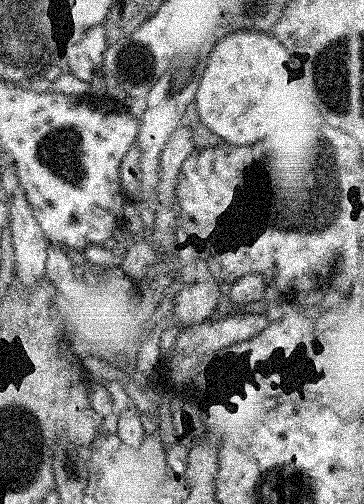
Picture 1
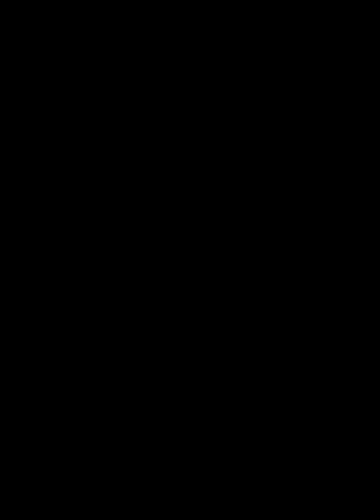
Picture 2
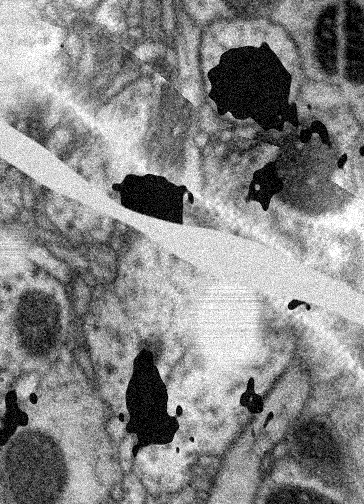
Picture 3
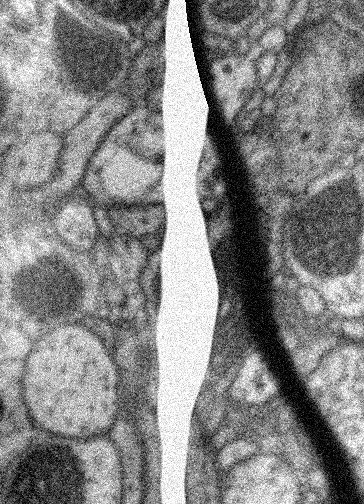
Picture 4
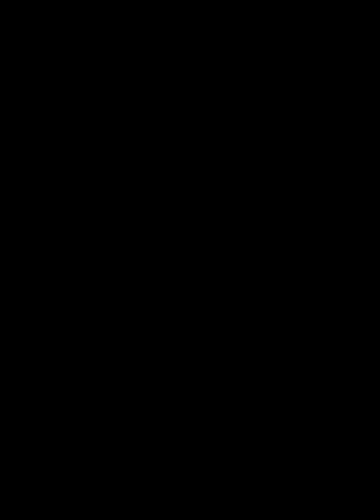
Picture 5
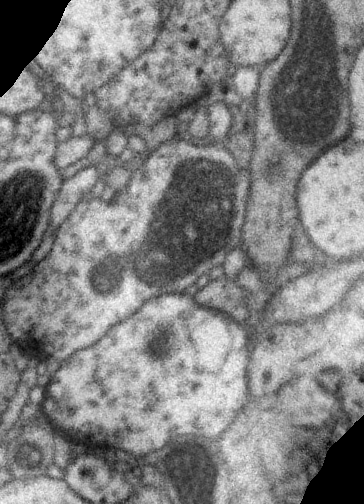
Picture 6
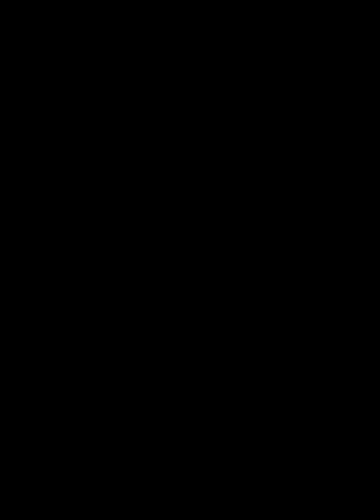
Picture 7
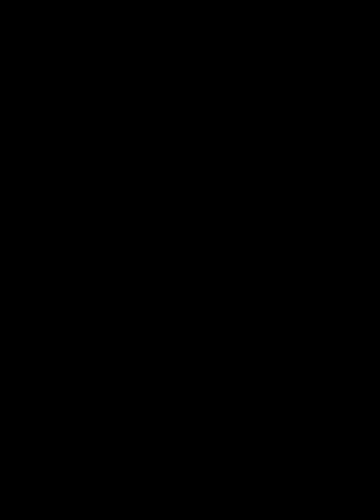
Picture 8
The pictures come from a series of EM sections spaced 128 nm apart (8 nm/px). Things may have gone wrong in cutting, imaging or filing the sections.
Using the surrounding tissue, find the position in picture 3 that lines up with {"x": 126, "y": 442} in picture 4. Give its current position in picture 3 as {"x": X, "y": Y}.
{"x": 193, "y": 18}

